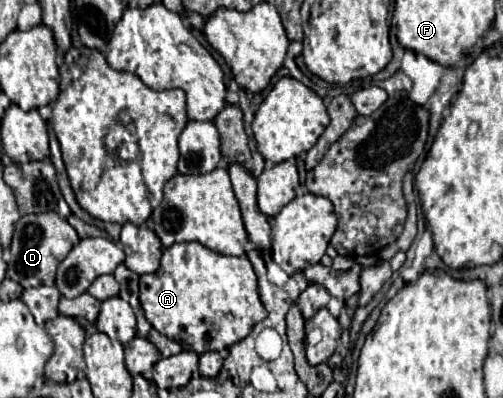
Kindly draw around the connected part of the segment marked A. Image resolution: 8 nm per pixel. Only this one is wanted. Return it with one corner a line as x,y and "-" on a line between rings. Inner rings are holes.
179,242
163,250
161,268
155,274
143,274
139,278
139,300
145,312
145,318
151,322
155,330
163,336
177,340
183,348
203,354
207,350
225,350
239,340
243,340
257,322
267,318
267,310
259,298
257,278
249,258
243,256
223,256
219,252
209,250
199,242

